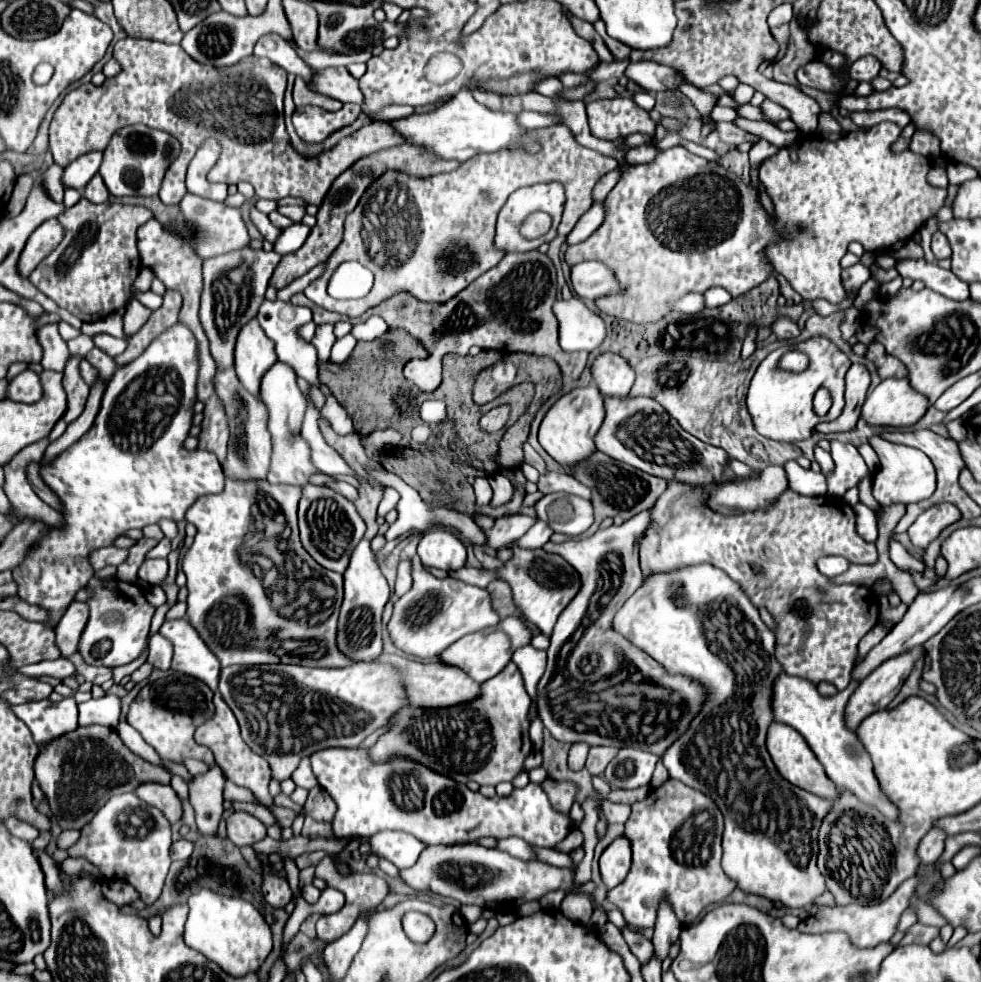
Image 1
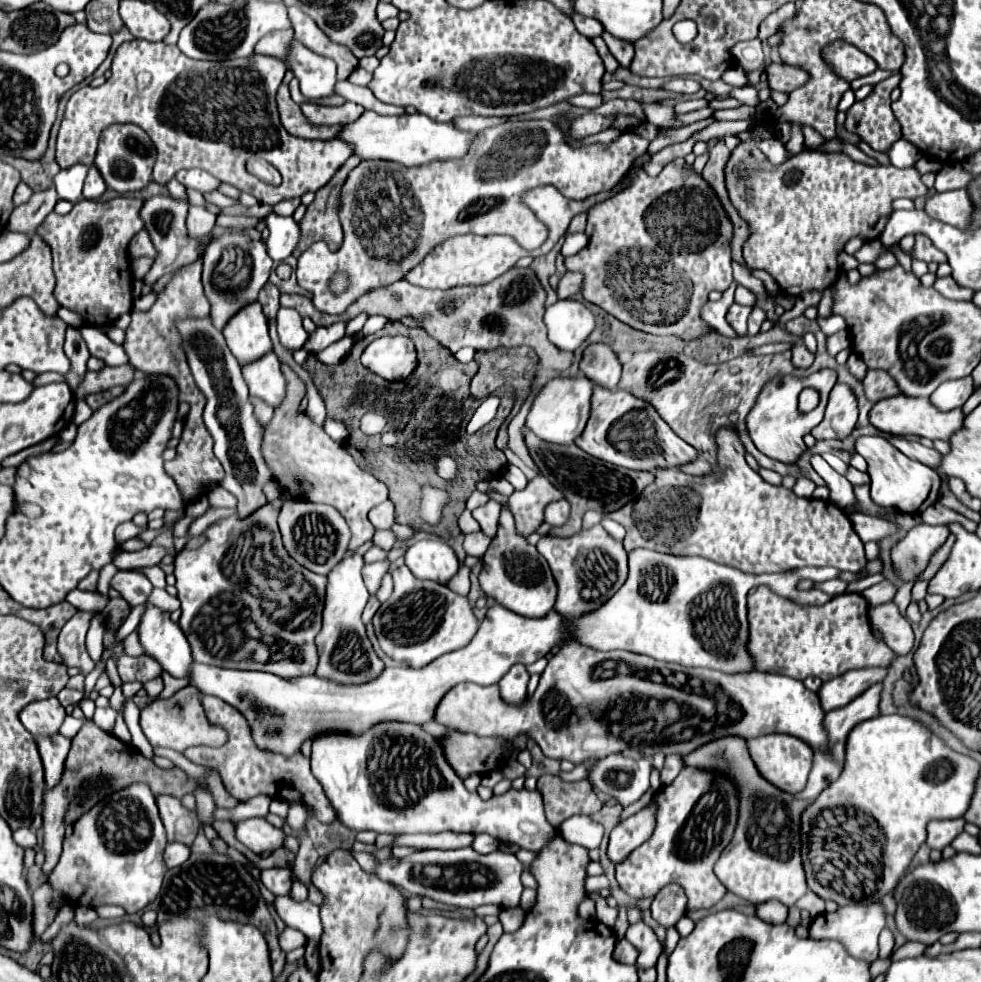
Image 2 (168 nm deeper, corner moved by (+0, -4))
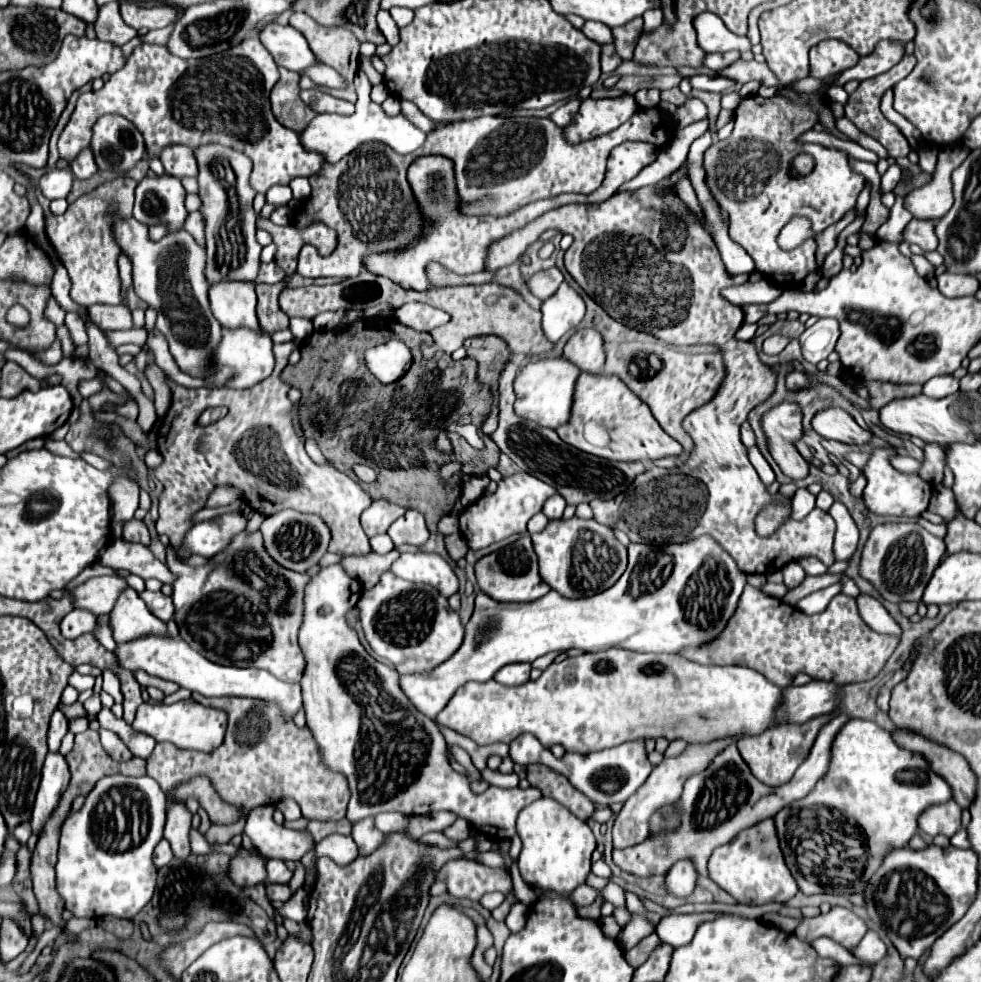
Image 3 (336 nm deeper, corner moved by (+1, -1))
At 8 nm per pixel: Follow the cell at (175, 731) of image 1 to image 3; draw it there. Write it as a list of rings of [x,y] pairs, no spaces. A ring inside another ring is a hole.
[[[188,698],[188,700],[180,700],[172,706],[152,704],[152,702],[142,704],[136,712],[136,720],[132,722],[132,728],[152,736],[156,742],[172,742],[178,748],[212,752],[224,742],[226,722],[228,722],[228,716],[226,716],[224,710],[206,708],[198,702],[194,702],[192,698]]]

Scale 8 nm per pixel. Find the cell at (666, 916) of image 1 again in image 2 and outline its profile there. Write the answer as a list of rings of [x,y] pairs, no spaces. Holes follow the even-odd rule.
[[[665,885],[653,899],[651,913],[667,929],[673,927],[687,909],[687,895],[679,885]]]

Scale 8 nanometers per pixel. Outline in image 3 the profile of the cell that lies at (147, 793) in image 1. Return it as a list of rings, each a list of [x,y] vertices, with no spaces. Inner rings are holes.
[[[176,802],[168,806],[166,812],[166,828],[164,838],[170,842],[176,858],[186,858],[190,850],[190,828],[192,828],[192,812],[184,802]]]

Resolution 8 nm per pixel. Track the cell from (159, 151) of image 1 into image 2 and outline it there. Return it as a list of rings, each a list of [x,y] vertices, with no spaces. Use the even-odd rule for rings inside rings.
[[[133,123],[109,125],[101,133],[99,149],[97,149],[97,157],[95,157],[95,165],[97,167],[95,165],[89,167],[89,173],[87,173],[87,179],[85,179],[85,187],[83,187],[83,197],[85,199],[101,197],[103,191],[105,191],[103,179],[105,179],[107,187],[115,189],[117,193],[129,193],[129,191],[143,189],[151,181],[153,163],[155,163],[155,147],[151,145],[151,139],[147,137],[147,133],[141,127],[137,127]]]

